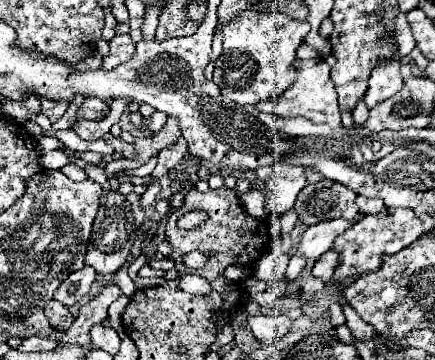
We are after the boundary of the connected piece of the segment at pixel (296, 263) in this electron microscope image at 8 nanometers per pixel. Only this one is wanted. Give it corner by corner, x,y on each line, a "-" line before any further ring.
293,255
292,258
289,261
288,267
286,269
285,276
289,280
294,280
297,278
297,276
301,273
301,271
304,269
306,265
306,259
298,256

